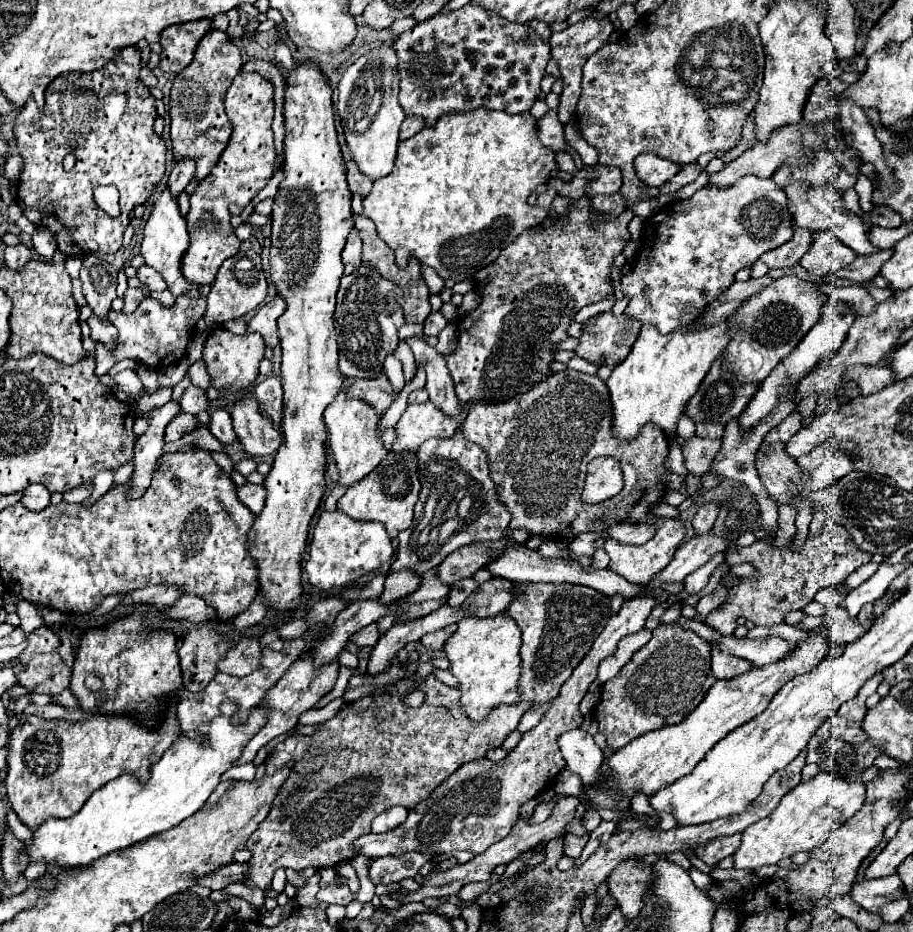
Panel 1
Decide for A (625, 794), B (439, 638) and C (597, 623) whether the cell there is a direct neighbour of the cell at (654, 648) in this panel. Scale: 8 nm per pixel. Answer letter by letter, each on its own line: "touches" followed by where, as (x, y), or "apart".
A: touches (670, 723)
B: apart
C: apart

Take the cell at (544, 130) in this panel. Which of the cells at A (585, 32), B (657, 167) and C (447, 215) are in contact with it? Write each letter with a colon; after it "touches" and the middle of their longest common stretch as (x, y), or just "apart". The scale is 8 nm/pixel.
A: touches (558, 118)
B: apart
C: touches (538, 138)

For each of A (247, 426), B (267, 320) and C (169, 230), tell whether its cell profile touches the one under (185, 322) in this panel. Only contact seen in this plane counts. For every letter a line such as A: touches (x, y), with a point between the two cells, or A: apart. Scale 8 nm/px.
A: apart
B: apart
C: touches (190, 297)

